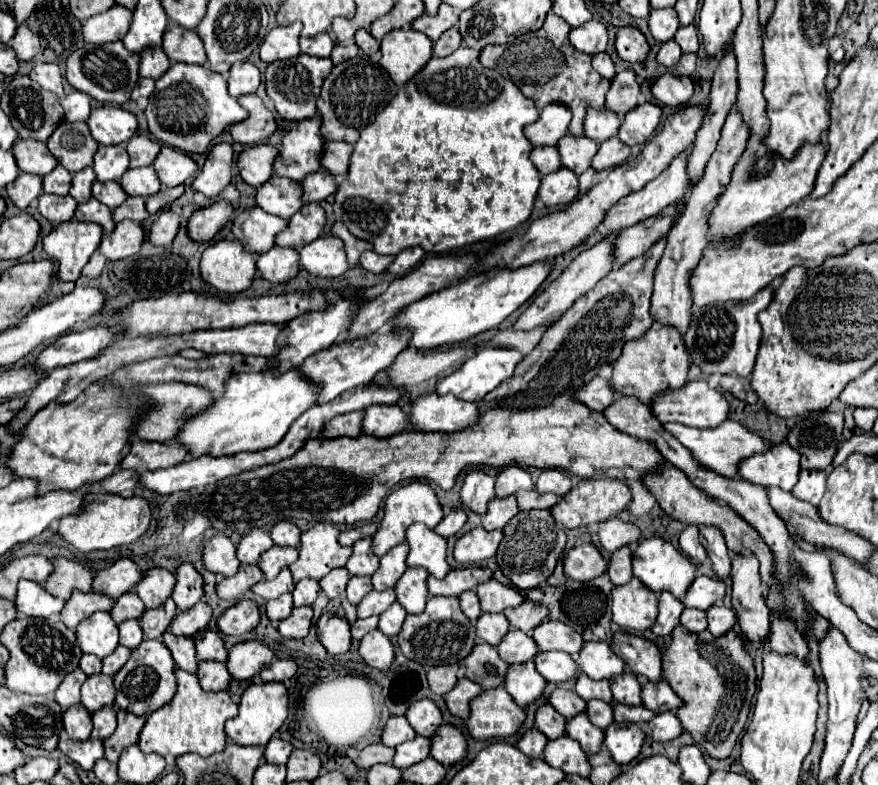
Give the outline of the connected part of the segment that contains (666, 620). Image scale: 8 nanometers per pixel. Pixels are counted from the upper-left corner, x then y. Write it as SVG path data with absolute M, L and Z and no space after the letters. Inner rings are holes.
M664 591L658 597L658 617L656 617L656 625L652 627L652 631L656 635L668 637L672 633L672 629L678 625L678 617L682 613L684 605L680 603L680 599L672 597L672 593Z

